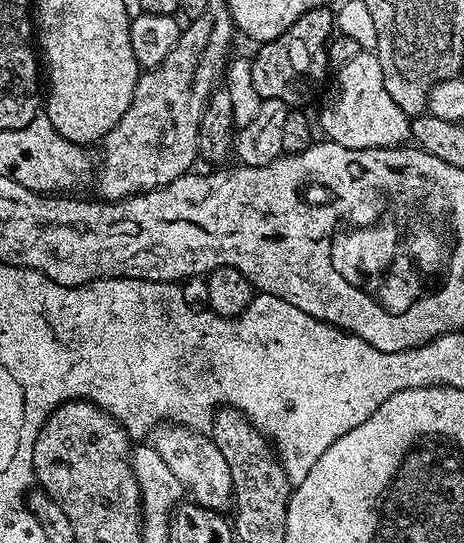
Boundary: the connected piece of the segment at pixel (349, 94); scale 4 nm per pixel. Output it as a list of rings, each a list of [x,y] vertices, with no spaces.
[[[360,50],[358,55],[338,68],[337,97],[317,121],[330,142],[349,149],[402,146],[410,140],[410,116],[397,106],[385,88],[379,55],[374,50]]]

